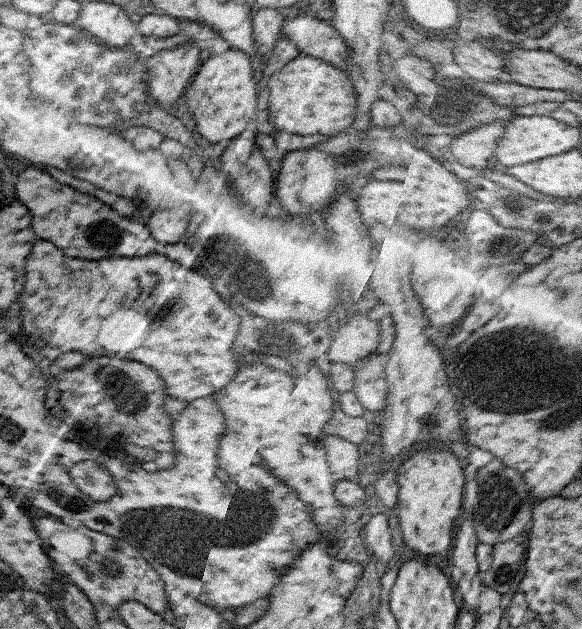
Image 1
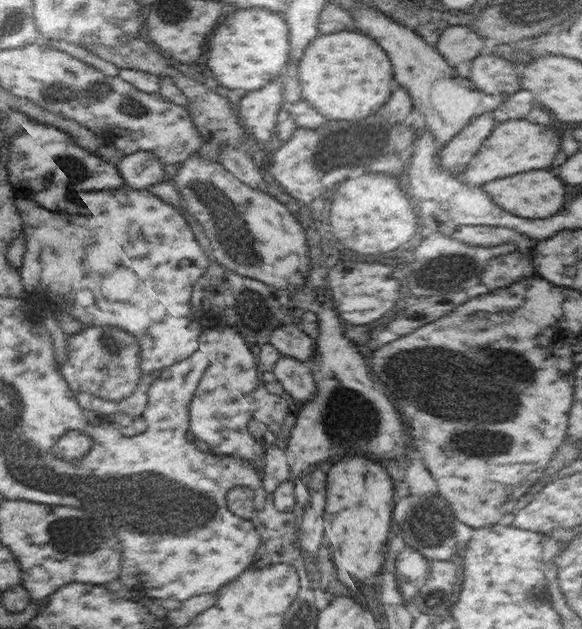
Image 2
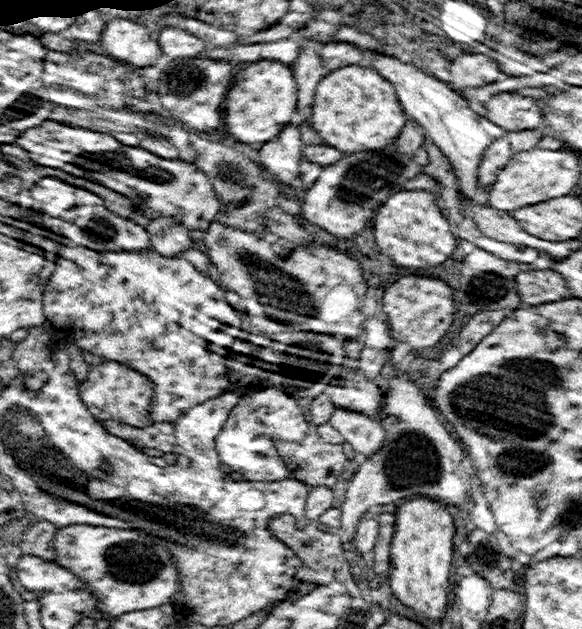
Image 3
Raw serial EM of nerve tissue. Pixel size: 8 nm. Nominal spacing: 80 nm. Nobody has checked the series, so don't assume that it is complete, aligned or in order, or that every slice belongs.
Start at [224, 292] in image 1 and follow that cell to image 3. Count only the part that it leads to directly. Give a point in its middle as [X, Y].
[307, 364]

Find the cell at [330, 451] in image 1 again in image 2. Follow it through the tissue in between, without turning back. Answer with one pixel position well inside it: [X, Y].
[278, 467]

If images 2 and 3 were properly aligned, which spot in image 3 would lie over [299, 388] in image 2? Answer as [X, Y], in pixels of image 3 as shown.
[358, 433]

